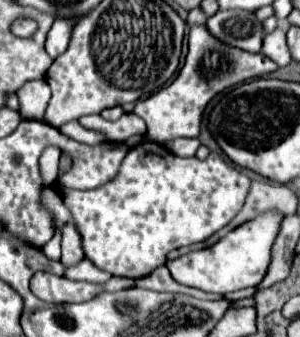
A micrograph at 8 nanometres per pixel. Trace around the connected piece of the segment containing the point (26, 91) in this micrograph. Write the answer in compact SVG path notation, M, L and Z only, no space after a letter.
M33 80L27 82L19 92L19 102L21 102L21 116L27 120L43 120L43 112L49 104L51 90L45 80Z

